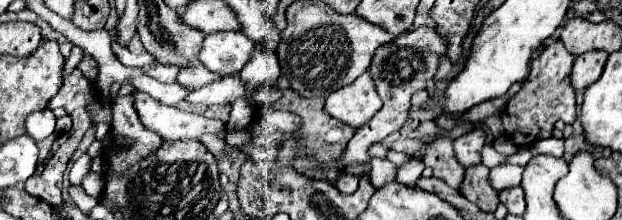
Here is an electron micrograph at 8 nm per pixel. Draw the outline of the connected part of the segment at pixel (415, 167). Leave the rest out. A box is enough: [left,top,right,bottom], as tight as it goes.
[397,158,425,186]

